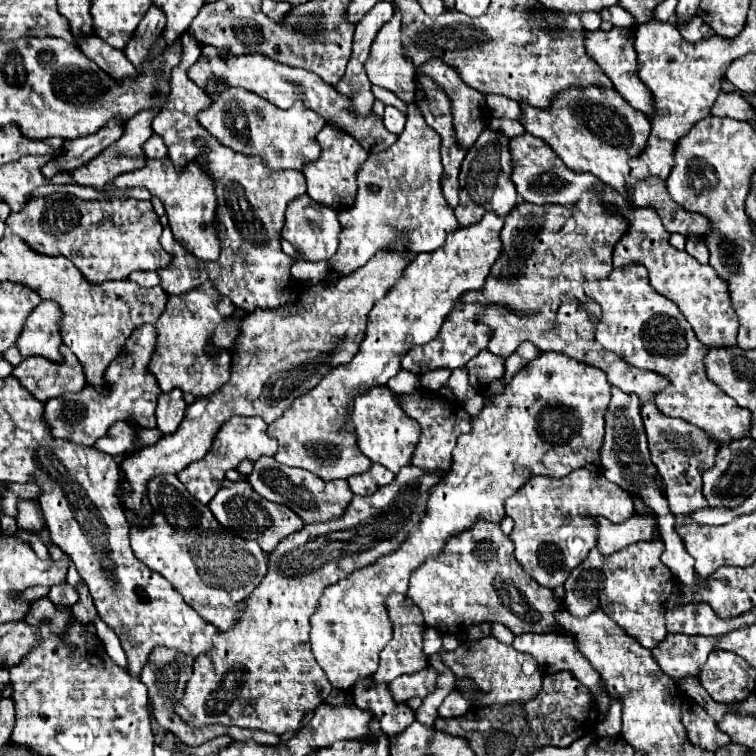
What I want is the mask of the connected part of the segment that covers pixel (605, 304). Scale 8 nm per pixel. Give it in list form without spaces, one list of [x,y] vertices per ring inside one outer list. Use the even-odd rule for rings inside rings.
[[[643,266],[615,268],[607,278],[587,282],[585,294],[601,306],[601,322],[597,326],[597,342],[611,352],[617,352],[631,366],[651,370],[669,380],[669,386],[655,398],[657,408],[673,418],[683,418],[703,428],[721,444],[749,434],[749,410],[739,408],[715,382],[705,374],[703,358],[709,352],[693,334],[687,318],[675,302],[657,294],[647,278]]]

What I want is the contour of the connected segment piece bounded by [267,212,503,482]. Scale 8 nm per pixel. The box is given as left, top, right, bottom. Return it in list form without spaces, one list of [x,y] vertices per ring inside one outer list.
[[[489,212],[481,222],[451,232],[441,248],[417,254],[403,278],[369,312],[367,336],[355,358],[349,364],[331,370],[311,392],[297,398],[289,410],[285,410],[283,418],[269,424],[267,434],[279,442],[275,454],[277,462],[309,470],[325,482],[345,480],[369,470],[369,458],[357,450],[357,438],[353,438],[353,398],[369,390],[369,386],[387,384],[387,380],[401,370],[401,358],[409,352],[407,342],[411,346],[431,342],[449,310],[453,310],[457,298],[469,290],[479,290],[485,284],[493,262],[501,254],[501,226],[503,220]]]

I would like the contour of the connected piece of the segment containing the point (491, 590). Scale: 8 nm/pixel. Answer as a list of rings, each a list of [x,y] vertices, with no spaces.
[[[477,522],[477,526],[473,526],[467,534],[449,538],[437,560],[427,560],[413,572],[407,596],[421,608],[425,624],[433,626],[437,632],[441,632],[441,636],[445,634],[461,636],[465,634],[467,626],[477,626],[483,622],[489,624],[499,622],[507,626],[515,636],[525,632],[549,632],[549,630],[569,634],[561,628],[559,622],[555,622],[553,616],[559,610],[561,602],[549,588],[543,588],[541,584],[533,582],[533,578],[529,578],[529,574],[521,570],[519,562],[515,562],[513,542],[509,540],[509,536],[501,532],[501,526],[493,526],[487,522]]]

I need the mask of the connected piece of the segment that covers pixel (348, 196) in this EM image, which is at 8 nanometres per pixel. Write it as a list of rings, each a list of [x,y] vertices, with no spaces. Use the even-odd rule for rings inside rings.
[[[325,126],[317,134],[317,142],[321,146],[321,158],[317,158],[317,162],[303,166],[303,174],[307,180],[307,194],[313,200],[327,204],[335,210],[339,210],[339,202],[345,202],[343,208],[351,208],[355,200],[355,192],[357,192],[357,170],[361,168],[361,162],[365,162],[369,154],[353,136],[341,134],[339,130],[331,126]]]

